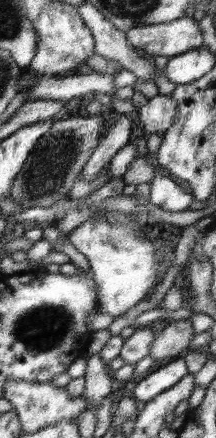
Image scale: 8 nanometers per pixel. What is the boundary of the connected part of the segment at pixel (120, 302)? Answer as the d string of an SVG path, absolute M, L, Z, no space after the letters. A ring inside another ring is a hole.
M93 216L68 233L71 244L87 257L91 276L97 284L99 313L123 316L129 308L147 300L155 289L159 267L159 240L134 233L127 225L108 223Z

